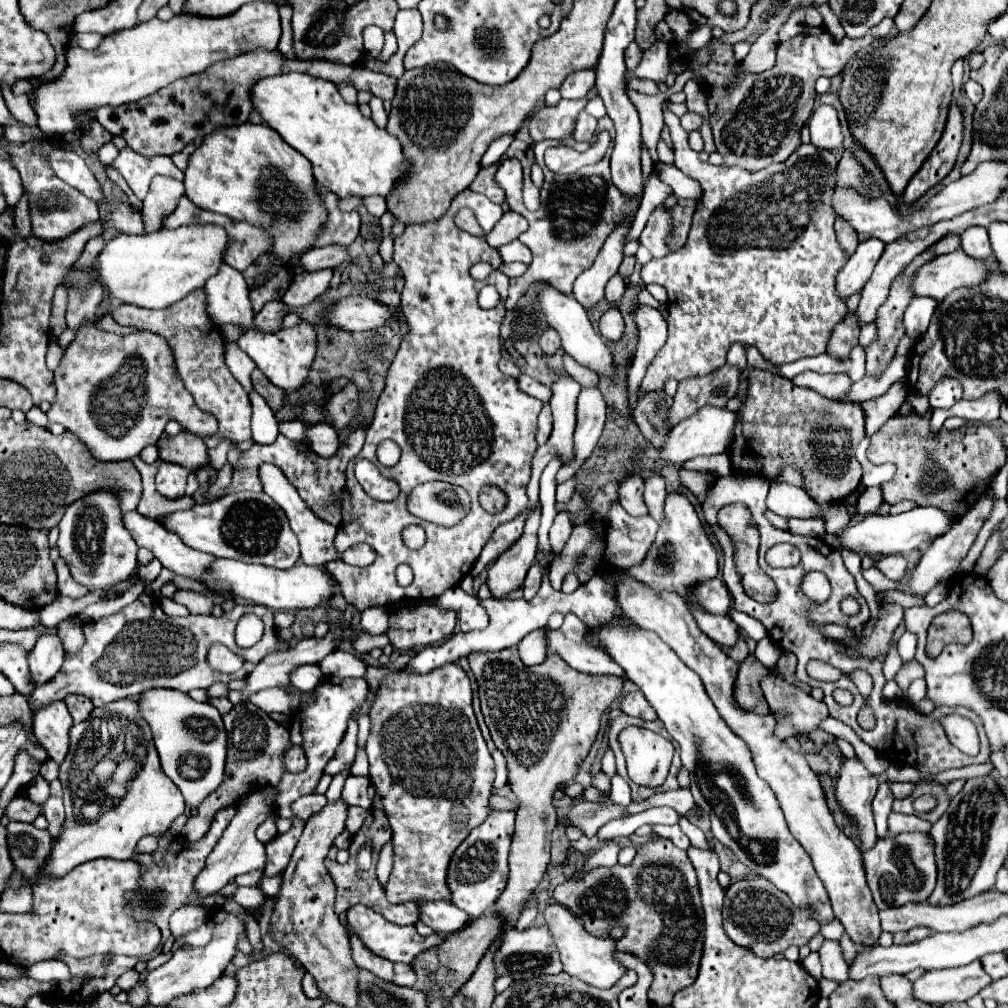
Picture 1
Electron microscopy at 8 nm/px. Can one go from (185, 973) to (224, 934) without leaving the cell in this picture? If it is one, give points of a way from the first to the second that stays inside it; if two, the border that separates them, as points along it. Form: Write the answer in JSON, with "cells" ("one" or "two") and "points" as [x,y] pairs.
{"cells":"one","points":[[187,975],[227,942]]}

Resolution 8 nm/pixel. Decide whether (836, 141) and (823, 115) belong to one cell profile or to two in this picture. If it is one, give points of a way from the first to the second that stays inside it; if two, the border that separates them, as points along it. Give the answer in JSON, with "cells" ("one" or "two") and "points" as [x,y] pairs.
{"cells":"one","points":[[832,125]]}

